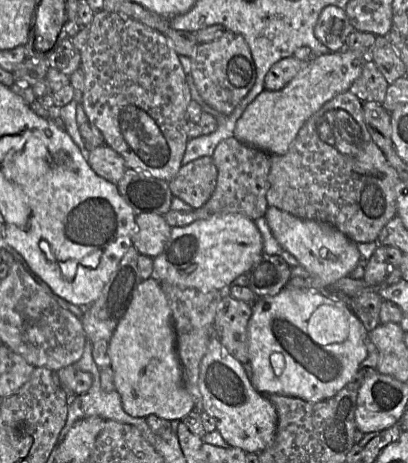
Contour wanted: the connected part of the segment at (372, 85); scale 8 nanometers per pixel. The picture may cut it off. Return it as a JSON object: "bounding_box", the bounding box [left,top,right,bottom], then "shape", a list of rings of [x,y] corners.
{"bounding_box":[349,60,388,105],"shape":[[[367,60],[361,75],[352,84],[349,90],[362,102],[374,101],[382,105],[386,97],[388,86],[388,82],[376,64],[372,60]]]}

